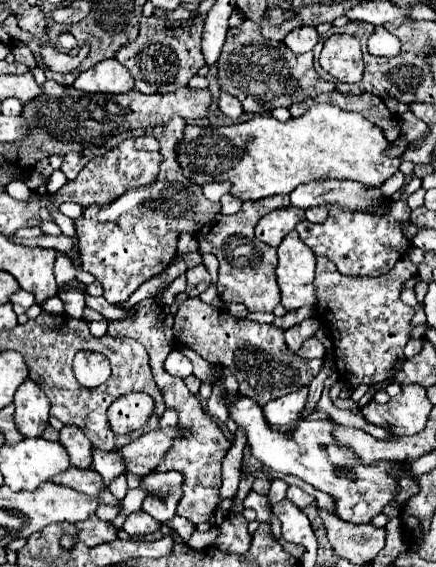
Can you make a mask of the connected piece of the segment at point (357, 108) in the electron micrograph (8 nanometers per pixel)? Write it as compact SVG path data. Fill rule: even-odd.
M330 92L328 102L340 106L346 112L360 112L374 126L382 128L382 132L390 138L390 142L394 142L400 136L398 118L386 108L386 104L378 96L374 96L370 92L364 92L360 96L352 96L352 94L346 96L340 92Z

